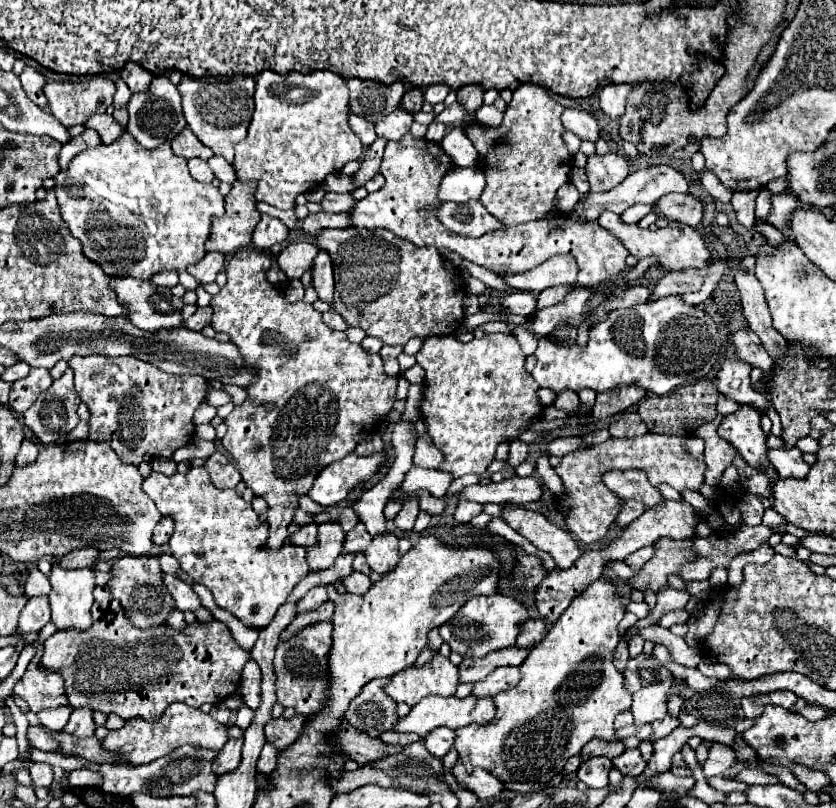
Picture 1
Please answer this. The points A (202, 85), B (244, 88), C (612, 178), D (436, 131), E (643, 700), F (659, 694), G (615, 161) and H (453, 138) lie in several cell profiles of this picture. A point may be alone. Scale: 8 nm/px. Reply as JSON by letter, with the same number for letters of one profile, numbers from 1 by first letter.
{"A":1,"B":1,"C":2,"D":3,"E":4,"F":4,"G":2,"H":5}

